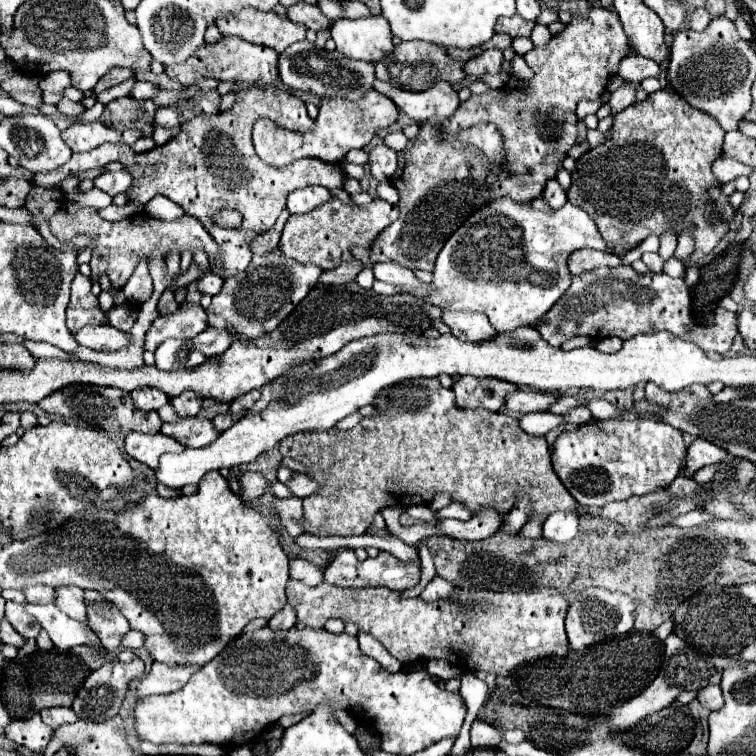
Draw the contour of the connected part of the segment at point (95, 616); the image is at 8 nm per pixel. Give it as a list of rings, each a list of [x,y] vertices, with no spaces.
[[[84,590],[84,604],[88,626],[98,634],[104,648],[108,652],[114,652],[120,646],[122,636],[130,630],[128,620],[110,600],[106,600],[96,590]]]

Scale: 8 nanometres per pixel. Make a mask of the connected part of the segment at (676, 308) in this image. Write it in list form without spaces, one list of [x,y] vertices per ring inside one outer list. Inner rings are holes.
[[[620,264],[618,268],[596,268],[572,276],[570,288],[540,322],[538,332],[548,344],[562,346],[574,336],[590,336],[592,340],[618,336],[628,340],[636,334],[666,330],[682,340],[698,344],[704,352],[726,354],[736,336],[734,320],[734,312],[718,306],[714,324],[702,326],[692,315],[691,291],[684,278],[670,278],[668,274],[638,274],[632,266]]]

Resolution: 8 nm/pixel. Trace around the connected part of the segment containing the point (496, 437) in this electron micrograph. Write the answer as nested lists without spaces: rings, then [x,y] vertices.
[[[422,378],[402,382],[384,390],[376,402],[378,412],[364,418],[352,430],[330,428],[324,432],[298,432],[280,442],[280,454],[300,460],[308,468],[308,476],[320,482],[320,492],[304,498],[304,530],[316,536],[354,536],[370,528],[372,518],[384,506],[428,504],[438,492],[446,492],[452,500],[466,504],[472,512],[492,506],[508,512],[518,492],[528,492],[532,500],[534,520],[546,520],[554,510],[580,512],[578,502],[556,476],[550,460],[546,438],[528,436],[520,430],[518,420],[502,412],[462,410],[454,406],[454,394],[444,388],[438,378]]]

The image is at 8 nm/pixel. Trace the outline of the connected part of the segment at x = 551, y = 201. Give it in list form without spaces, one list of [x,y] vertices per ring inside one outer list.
[[[550,180],[550,182],[546,184],[542,200],[544,200],[550,208],[554,208],[554,210],[556,210],[556,208],[562,208],[562,206],[568,202],[564,188],[562,188],[556,180]]]

